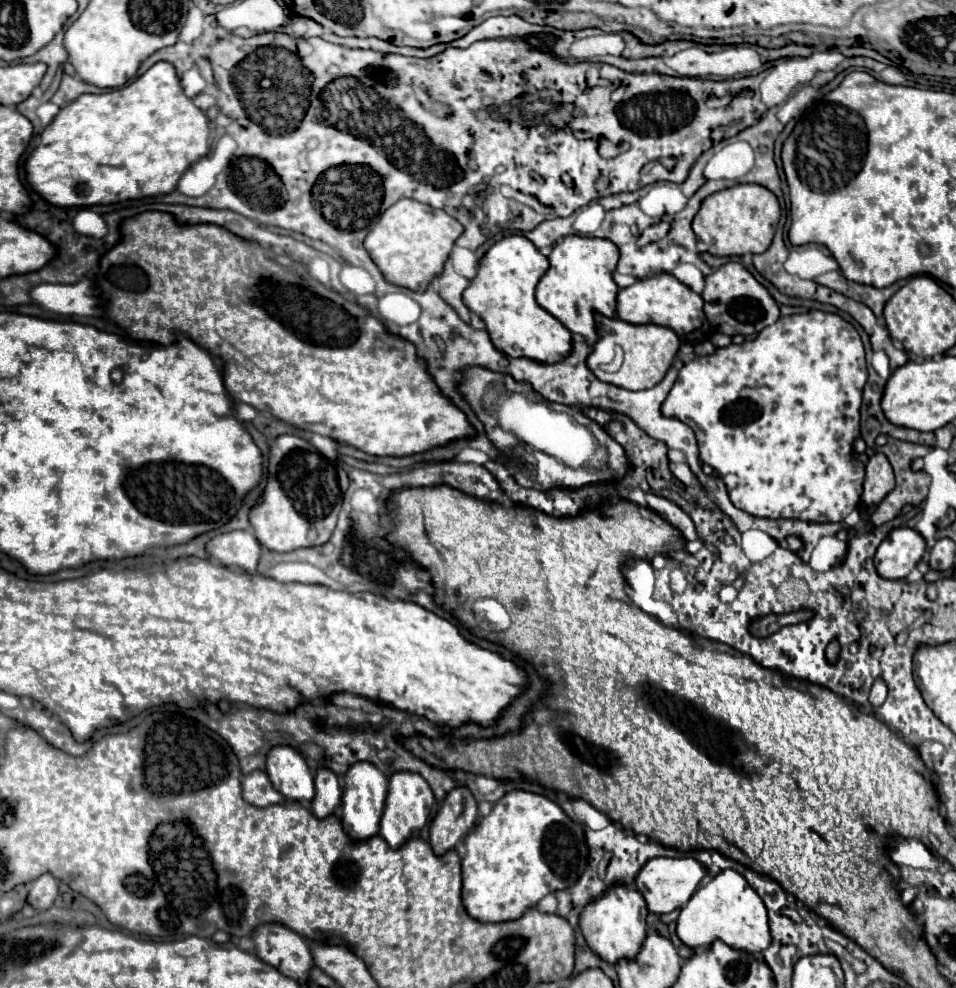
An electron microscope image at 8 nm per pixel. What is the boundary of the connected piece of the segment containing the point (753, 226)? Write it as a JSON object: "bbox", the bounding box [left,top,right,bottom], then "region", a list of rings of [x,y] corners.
{"bbox":[693,184,779,256],"region":[[[739,184],[703,200],[701,210],[693,220],[693,232],[705,242],[707,252],[713,256],[763,254],[771,246],[779,216],[779,202],[773,192],[759,184]]]}

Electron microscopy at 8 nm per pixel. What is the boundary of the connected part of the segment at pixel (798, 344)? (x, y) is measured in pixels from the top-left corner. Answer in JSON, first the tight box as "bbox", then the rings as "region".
{"bbox":[661,312,867,522],"region":[[[825,312],[781,316],[775,324],[759,332],[755,340],[745,340],[743,344],[731,344],[727,348],[717,348],[715,354],[703,356],[699,360],[685,364],[679,370],[679,376],[671,392],[661,404],[661,414],[667,418],[677,418],[683,424],[693,428],[697,442],[699,442],[701,460],[709,464],[711,468],[719,470],[729,490],[729,498],[737,508],[757,518],[799,518],[799,520],[809,520],[809,522],[841,522],[849,512],[857,508],[861,486],[863,486],[863,476],[865,476],[863,466],[851,458],[853,440],[859,436],[859,406],[861,406],[865,382],[867,382],[865,352],[863,352],[861,336],[853,328],[853,324],[845,322],[837,314],[825,314]]]}

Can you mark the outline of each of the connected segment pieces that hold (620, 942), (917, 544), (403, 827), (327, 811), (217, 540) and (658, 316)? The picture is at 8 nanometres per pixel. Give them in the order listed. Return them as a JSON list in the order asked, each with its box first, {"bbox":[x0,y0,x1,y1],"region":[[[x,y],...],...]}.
[{"bbox":[579,886,649,966],"region":[[[615,886],[607,890],[607,894],[585,906],[579,918],[579,926],[589,948],[607,964],[617,966],[619,960],[633,960],[641,952],[647,938],[647,914],[649,910],[645,906],[645,900],[635,888]]]},{"bbox":[875,528,927,580],"region":[[[895,528],[877,548],[875,568],[885,580],[903,580],[923,558],[927,546],[919,532],[911,528]]]},{"bbox":[379,772,433,848],"region":[[[397,772],[389,778],[389,792],[385,800],[385,812],[381,818],[381,830],[379,834],[385,838],[385,842],[391,848],[401,848],[415,832],[419,832],[427,822],[433,806],[433,792],[429,784],[419,776],[411,772]]]},{"bbox":[311,770,341,820],"region":[[[317,770],[315,772],[315,800],[311,802],[313,814],[323,820],[341,806],[341,788],[337,776],[331,770]]]},{"bbox":[207,530,261,572],"region":[[[237,530],[215,536],[207,544],[207,552],[211,560],[219,560],[227,568],[243,568],[245,572],[255,572],[261,560],[261,544],[255,540],[253,532]]]},{"bbox":[617,274,705,344],"region":[[[657,274],[651,278],[637,280],[633,286],[619,290],[617,316],[629,324],[659,324],[673,328],[685,342],[699,344],[705,334],[703,298],[671,274]]]}]

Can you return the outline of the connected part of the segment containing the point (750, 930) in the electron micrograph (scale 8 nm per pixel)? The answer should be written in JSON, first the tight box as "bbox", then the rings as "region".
{"bbox":[677,870,771,954],"region":[[[723,870],[691,896],[677,918],[677,936],[689,948],[709,948],[715,940],[723,940],[727,946],[749,954],[761,954],[771,944],[765,904],[735,870]]]}

